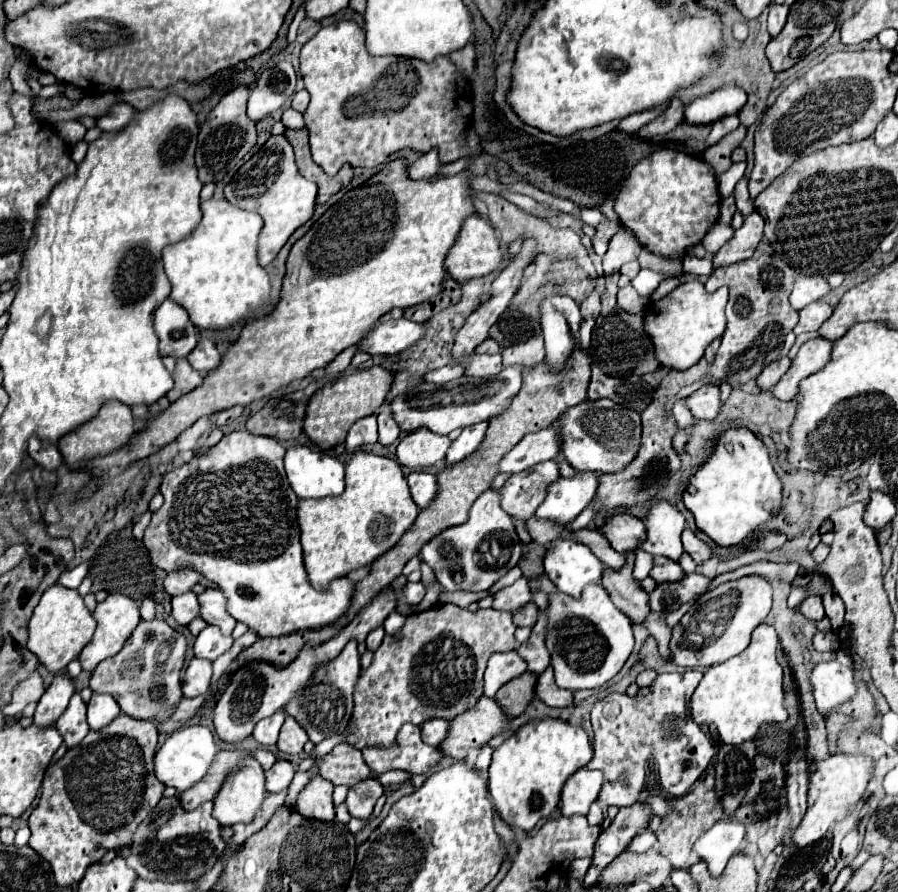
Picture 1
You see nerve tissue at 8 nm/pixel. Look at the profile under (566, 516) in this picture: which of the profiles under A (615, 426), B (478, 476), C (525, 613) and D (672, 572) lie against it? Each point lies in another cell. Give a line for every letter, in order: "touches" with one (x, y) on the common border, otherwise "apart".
A: touches (590, 471)
B: apart
C: apart
D: apart

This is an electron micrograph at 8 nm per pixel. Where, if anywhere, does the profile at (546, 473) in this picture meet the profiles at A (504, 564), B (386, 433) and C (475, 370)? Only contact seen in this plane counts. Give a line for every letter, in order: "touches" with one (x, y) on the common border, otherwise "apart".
A: touches (503, 508)
B: apart
C: apart

